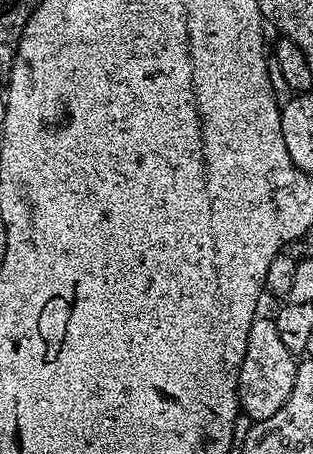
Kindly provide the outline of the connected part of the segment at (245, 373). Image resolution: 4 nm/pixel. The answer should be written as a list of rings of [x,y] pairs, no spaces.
[[[256,317],[249,328],[249,340],[239,369],[239,405],[242,413],[249,415],[252,423],[269,420],[269,416],[273,416],[273,412],[277,412],[277,408],[289,400],[289,392],[293,392],[295,383],[296,365],[296,355],[285,348],[274,317]]]

